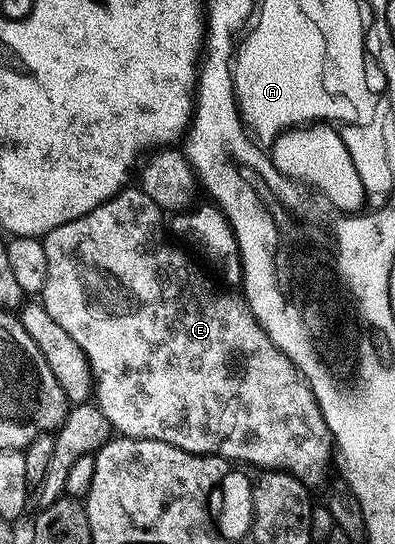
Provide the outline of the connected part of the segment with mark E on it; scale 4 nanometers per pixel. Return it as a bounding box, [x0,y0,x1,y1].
[41,186,337,490]

